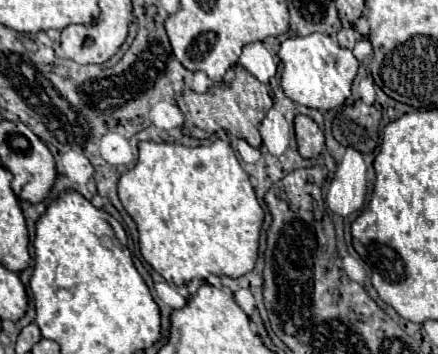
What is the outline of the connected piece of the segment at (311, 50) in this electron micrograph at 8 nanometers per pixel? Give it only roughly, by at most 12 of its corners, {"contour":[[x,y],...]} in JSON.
{"contour":[[328,34],[280,44],[282,90],[308,108],[346,102],[358,70]]}

